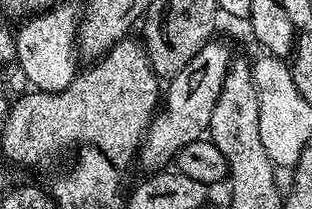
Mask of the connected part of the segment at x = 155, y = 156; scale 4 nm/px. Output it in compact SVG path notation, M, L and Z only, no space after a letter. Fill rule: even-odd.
M209 41L197 55L190 57L186 69L167 80L162 106L152 116L152 124L140 142L138 163L148 167L144 169L167 168L184 146L205 138L210 125L210 113L214 111L214 101L218 99L222 81L234 58L233 52L228 52L226 44L216 42Z

